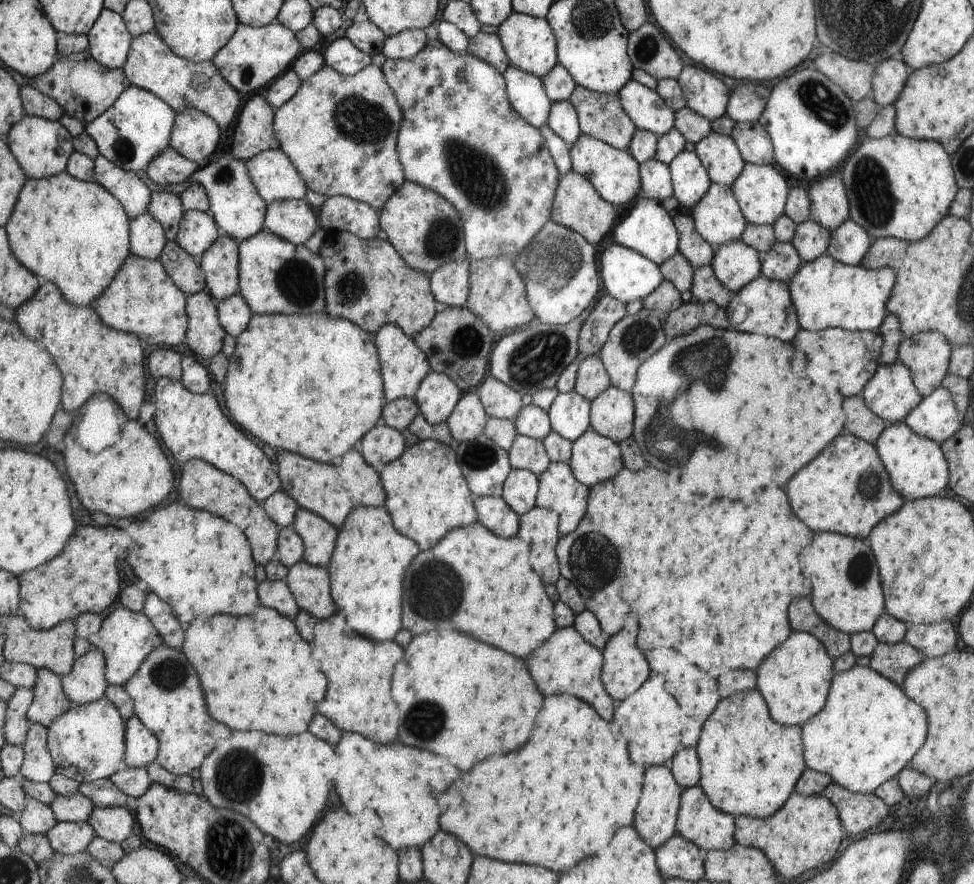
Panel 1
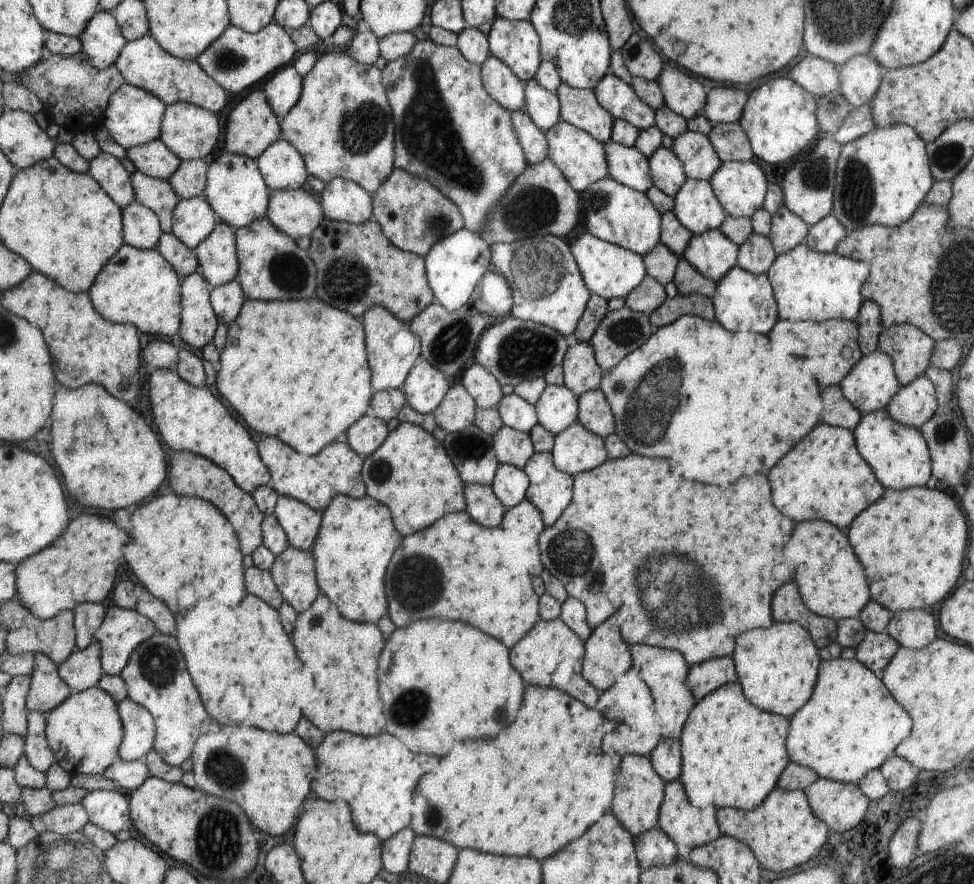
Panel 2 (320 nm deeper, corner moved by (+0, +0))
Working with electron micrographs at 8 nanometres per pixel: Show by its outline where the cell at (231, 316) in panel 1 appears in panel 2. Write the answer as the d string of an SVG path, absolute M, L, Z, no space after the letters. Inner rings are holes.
M230 281L226 284L211 288L210 304L222 324L229 327L239 315L245 294L238 281Z

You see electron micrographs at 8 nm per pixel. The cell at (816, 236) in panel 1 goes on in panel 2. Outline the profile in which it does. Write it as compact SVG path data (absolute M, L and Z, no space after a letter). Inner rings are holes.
M782 205L771 214L771 227L767 239L770 240L774 252L779 255L804 243L809 230L809 224L790 212L786 205Z

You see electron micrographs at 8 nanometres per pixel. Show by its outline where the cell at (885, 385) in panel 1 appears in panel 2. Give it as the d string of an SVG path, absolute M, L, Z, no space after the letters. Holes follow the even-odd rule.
M876 349L862 355L838 386L844 398L856 410L866 414L885 409L901 384L890 356Z

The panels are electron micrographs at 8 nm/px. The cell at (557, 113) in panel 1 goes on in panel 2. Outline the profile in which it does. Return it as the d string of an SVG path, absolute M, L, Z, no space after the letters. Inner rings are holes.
M535 78L525 83L525 105L522 110L526 111L542 131L552 129L561 120L558 94L542 88Z

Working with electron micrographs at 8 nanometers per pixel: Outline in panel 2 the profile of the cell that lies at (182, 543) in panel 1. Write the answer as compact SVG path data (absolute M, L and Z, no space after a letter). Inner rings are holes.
M174 492L162 494L152 498L148 506L136 508L130 522L134 542L130 548L126 546L126 562L140 584L166 602L174 614L180 608L194 606L200 598L236 606L246 596L240 539L233 523L213 503Z

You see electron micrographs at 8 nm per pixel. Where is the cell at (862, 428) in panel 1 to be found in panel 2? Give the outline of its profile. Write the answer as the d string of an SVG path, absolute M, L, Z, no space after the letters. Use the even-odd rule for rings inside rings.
M838 385L822 388L820 396L824 400L822 422L850 429L851 431L854 430L855 426L858 426L863 414L844 398Z

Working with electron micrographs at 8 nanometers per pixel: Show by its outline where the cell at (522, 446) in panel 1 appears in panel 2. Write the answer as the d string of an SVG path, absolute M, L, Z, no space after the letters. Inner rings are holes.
M504 426L493 434L493 449L496 451L500 463L519 468L524 468L524 465L536 452L530 434Z

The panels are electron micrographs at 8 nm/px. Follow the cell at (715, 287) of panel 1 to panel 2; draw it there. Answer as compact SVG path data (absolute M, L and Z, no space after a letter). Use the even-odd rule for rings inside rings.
M684 257L678 262L673 280L680 294L701 294L713 298L717 282L702 276Z

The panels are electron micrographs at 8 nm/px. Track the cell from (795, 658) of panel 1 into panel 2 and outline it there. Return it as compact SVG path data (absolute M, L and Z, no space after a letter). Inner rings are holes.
M774 621L765 629L750 629L735 638L735 651L731 656L744 696L755 707L769 713L790 718L810 700L817 679L820 663L817 646L805 628L798 623Z

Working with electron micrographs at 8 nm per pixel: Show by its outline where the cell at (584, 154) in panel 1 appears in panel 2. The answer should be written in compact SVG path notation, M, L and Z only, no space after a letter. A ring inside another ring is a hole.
M560 120L552 129L545 131L545 134L548 136L549 157L561 169L570 186L579 194L593 182L609 176L608 155L605 154L605 145L589 132Z

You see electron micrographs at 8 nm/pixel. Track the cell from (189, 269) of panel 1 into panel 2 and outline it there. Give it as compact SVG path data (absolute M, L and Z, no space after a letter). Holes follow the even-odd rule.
M164 232L155 248L182 276L187 277L192 274L200 264L197 260L196 251L186 246L186 243L183 243L177 235L171 232Z

